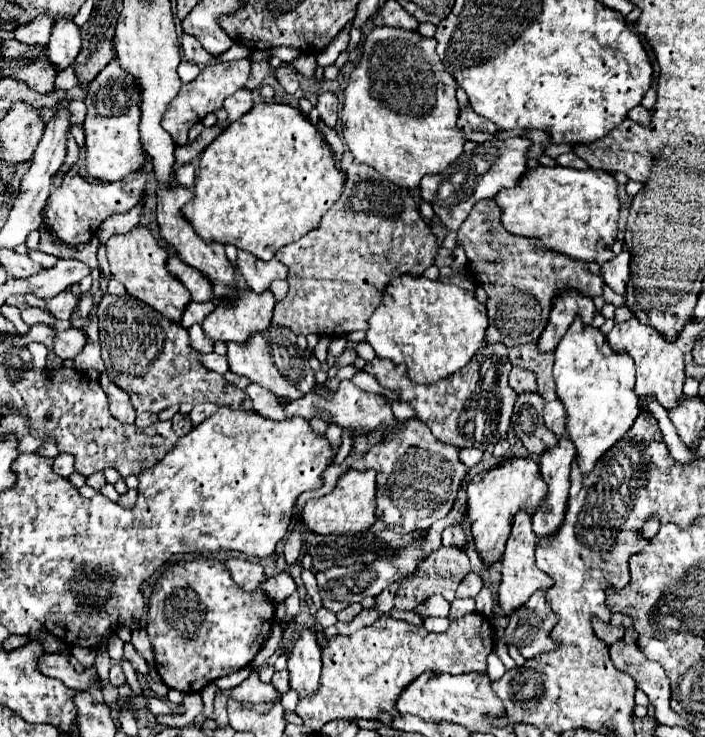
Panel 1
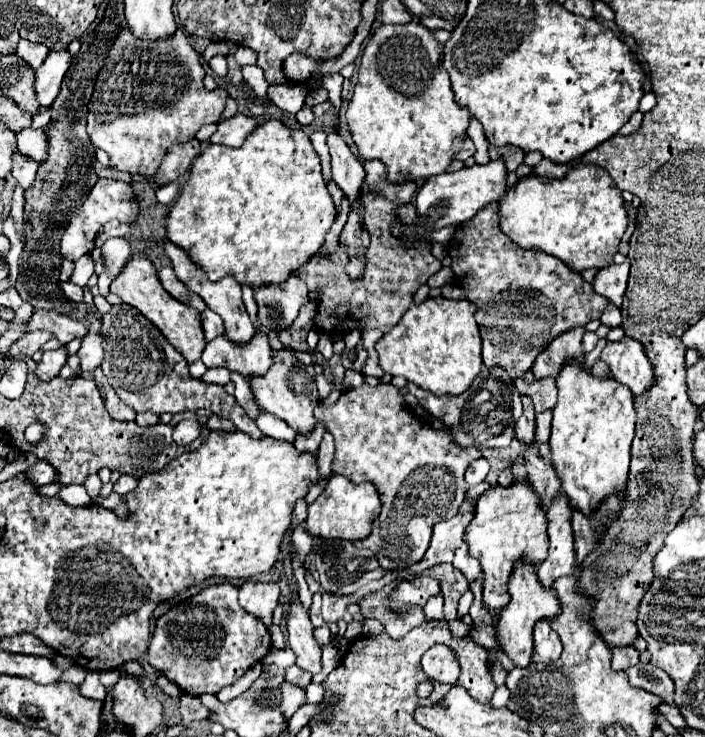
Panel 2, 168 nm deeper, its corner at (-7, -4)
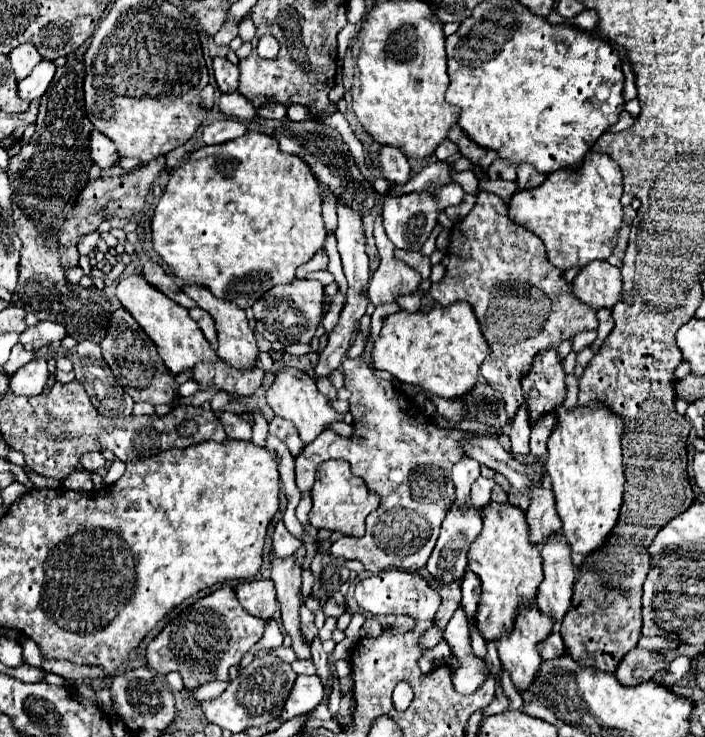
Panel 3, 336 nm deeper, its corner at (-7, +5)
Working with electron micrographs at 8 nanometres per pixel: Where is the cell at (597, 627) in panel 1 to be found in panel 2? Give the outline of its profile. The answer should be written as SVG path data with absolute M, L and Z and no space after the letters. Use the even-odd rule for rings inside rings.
M620 647L612 653L614 653L614 657L612 657L612 669L614 671L628 671L628 667L636 665L638 657L640 657L640 653L634 647Z

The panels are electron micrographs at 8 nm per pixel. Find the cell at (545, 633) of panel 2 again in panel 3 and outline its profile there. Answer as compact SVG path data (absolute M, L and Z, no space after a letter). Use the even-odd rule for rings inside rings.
M552 632L546 640L542 640L540 644L538 644L538 652L540 652L540 656L544 658L544 660L548 660L548 658L556 658L556 656L560 656L562 652L564 652L564 640L562 640L562 636L558 634L558 632Z

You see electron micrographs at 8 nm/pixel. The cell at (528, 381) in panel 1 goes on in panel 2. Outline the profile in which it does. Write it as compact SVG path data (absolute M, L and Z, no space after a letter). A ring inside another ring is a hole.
M522 397L522 405L524 405L524 411L522 411L520 419L516 421L516 437L524 445L528 445L534 439L534 417L536 417L536 413L534 413L532 401L528 401L526 397Z

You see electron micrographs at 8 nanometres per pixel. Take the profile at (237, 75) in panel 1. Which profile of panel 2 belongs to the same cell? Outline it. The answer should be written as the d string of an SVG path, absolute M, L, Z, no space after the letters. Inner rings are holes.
M124 25L120 37L116 37L116 45L108 51L108 59L104 59L104 67L96 77L96 87L88 103L88 135L92 143L110 155L116 169L152 177L168 147L194 139L202 125L220 119L228 95L222 89L206 91L202 83L204 75L206 71L198 61L198 53L182 29L176 29L172 39L156 39L156 43L152 43L152 39L136 39Z

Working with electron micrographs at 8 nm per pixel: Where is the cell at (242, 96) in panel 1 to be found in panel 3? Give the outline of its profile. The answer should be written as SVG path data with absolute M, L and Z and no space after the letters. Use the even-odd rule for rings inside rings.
M224 118L224 120L216 120L212 124L208 124L204 128L202 140L204 144L224 144L228 140L240 138L246 134L246 124L236 120L236 118Z

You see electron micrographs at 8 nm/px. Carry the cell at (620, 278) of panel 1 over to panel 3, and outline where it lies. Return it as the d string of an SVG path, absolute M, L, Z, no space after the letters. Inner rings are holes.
M590 262L574 280L574 294L592 308L612 308L622 294L622 274L618 266Z

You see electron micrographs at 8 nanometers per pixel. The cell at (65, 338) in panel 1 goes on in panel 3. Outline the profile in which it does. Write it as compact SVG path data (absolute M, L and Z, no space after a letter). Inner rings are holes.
M34 358L24 364L10 380L10 390L16 394L42 394L48 382L48 362L44 358Z

